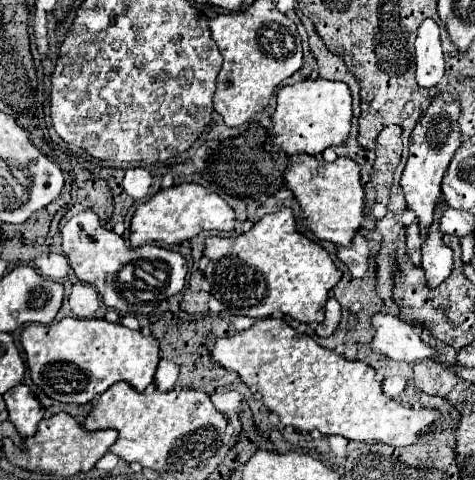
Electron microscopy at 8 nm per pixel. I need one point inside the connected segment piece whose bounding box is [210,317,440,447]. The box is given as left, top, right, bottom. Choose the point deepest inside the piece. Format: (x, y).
(309, 387)

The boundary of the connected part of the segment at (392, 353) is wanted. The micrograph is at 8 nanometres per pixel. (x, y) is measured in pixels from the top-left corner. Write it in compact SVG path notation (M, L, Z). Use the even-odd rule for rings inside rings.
M376 313L370 319L374 337L370 341L370 349L386 355L392 361L426 361L432 359L434 349L424 345L422 339L414 333L410 325L406 325L400 317L388 313Z

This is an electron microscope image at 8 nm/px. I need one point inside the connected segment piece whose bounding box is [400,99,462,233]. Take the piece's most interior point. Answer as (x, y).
(436, 137)

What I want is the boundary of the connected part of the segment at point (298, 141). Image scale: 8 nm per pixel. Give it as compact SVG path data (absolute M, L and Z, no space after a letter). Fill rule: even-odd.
M304 79L286 85L276 95L276 111L272 115L272 143L286 155L306 153L320 155L328 147L346 141L352 119L352 97L346 83L328 79Z

